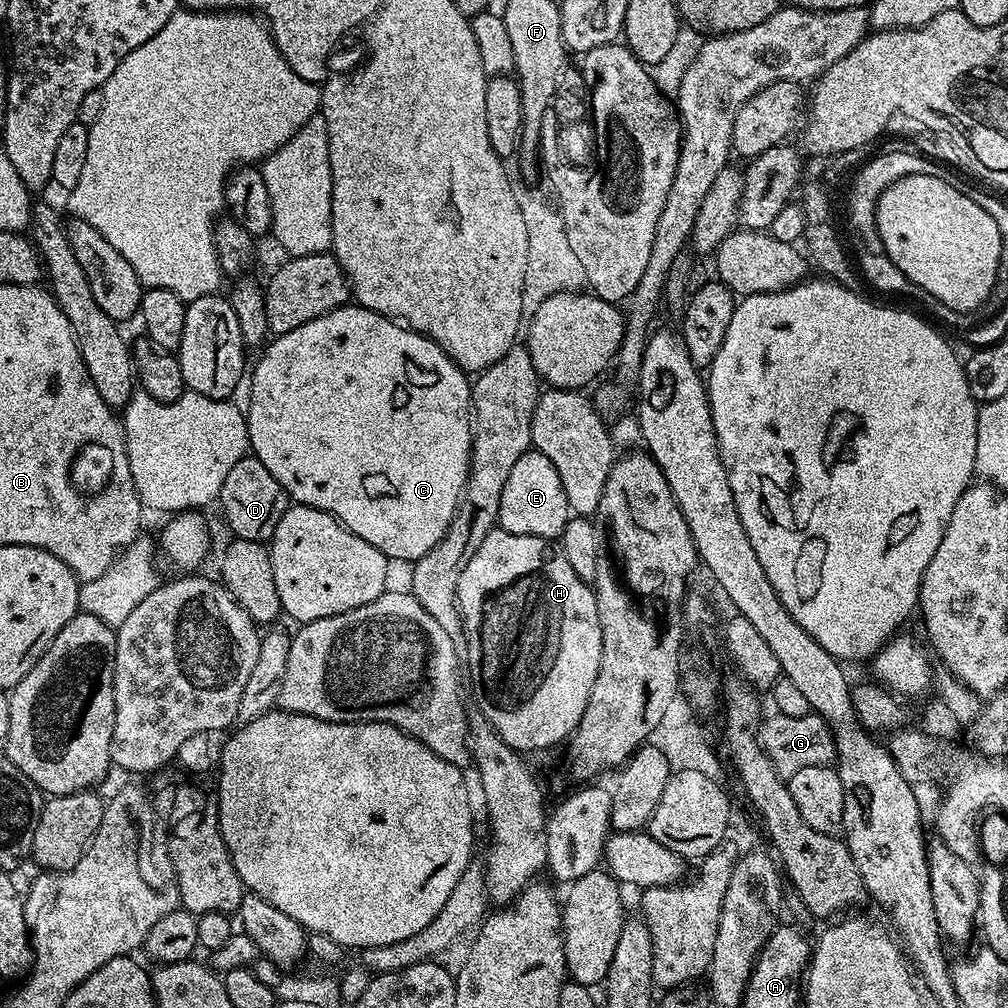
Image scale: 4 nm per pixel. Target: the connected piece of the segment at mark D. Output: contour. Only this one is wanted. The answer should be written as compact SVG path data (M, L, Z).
M247 454L231 467L230 474L222 483L219 506L224 511L224 520L235 539L268 542L278 522L282 522L282 514L286 514L290 501L278 478L274 478L274 474L270 474L270 470L266 470L266 466L262 466L256 456Z

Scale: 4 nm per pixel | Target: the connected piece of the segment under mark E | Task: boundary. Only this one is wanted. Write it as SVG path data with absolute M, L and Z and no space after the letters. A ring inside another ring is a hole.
M529 450L514 462L510 475L506 478L506 486L502 486L500 509L498 510L499 527L510 534L530 534L534 538L542 538L553 542L559 541L560 535L570 519L570 509L562 480L554 463L546 455Z

